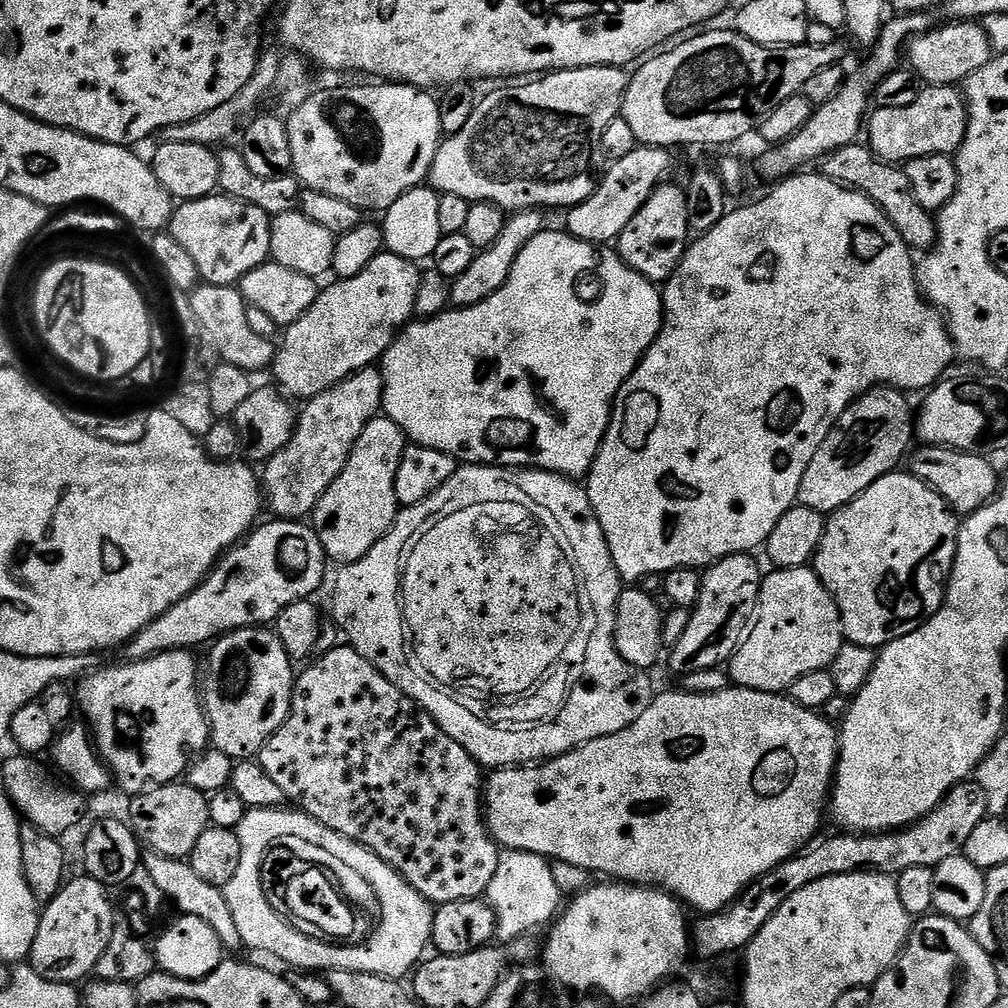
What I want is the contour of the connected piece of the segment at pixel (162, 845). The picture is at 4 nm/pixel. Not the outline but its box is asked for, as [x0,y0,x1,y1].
[126,782,208,861]

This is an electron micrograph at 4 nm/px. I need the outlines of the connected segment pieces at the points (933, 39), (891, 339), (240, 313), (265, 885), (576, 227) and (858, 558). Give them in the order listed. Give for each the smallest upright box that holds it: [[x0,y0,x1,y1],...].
[[906,22,994,86],[586,174,957,582],[187,283,277,374],[222,810,434,981],[566,146,673,246],[814,470,960,650]]

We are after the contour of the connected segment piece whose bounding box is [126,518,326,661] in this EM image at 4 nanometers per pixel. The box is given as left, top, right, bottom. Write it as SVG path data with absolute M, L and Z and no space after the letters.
M272 518L269 521L269 524L261 523L253 527L235 548L228 549L220 557L219 563L209 572L208 577L189 596L170 606L166 614L159 616L133 640L129 640L126 645L127 659L148 660L159 652L196 650L199 644L211 645L225 632L271 625L280 617L282 610L286 610L286 606L294 606L294 602L315 597L315 592L324 580L324 564L326 565L324 547L316 536L315 527L308 525L307 528L307 523L298 520Z

